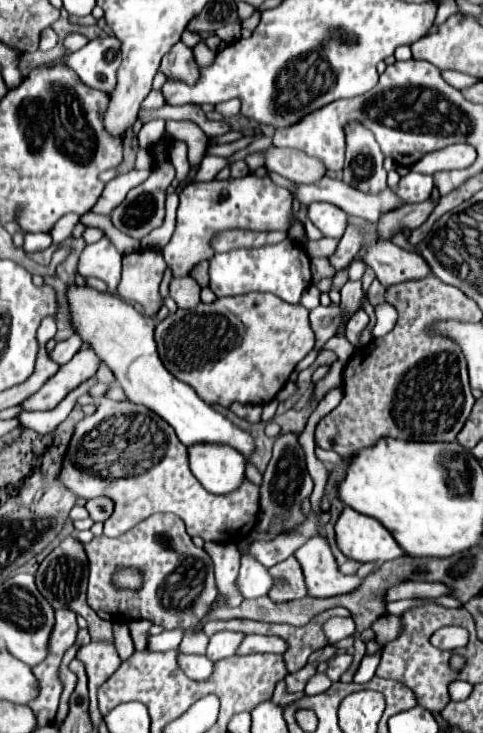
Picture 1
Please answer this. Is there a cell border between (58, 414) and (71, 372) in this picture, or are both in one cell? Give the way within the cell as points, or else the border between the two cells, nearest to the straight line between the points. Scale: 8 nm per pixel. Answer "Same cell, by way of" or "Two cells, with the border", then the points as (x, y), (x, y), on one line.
Two cells, with the border (24, 411), (52, 410), (76, 387), (79, 387), (83, 382), (95, 376)

